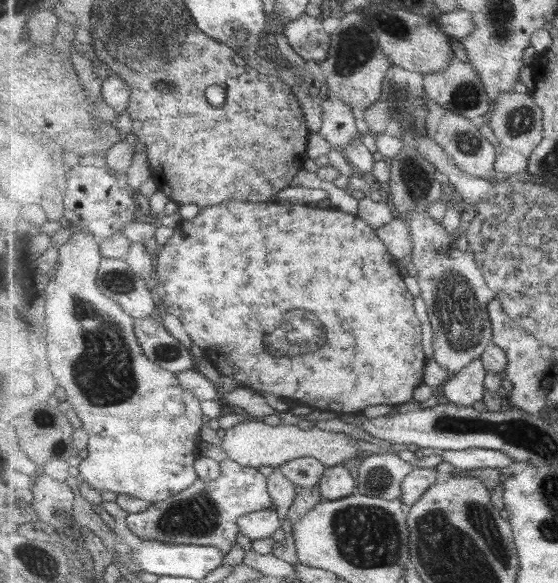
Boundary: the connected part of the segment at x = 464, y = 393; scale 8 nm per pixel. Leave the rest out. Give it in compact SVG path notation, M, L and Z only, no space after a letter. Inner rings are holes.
M481 358L474 360L468 368L449 378L443 388L446 398L452 404L470 407L474 402L482 402L486 394L485 379L488 370Z

